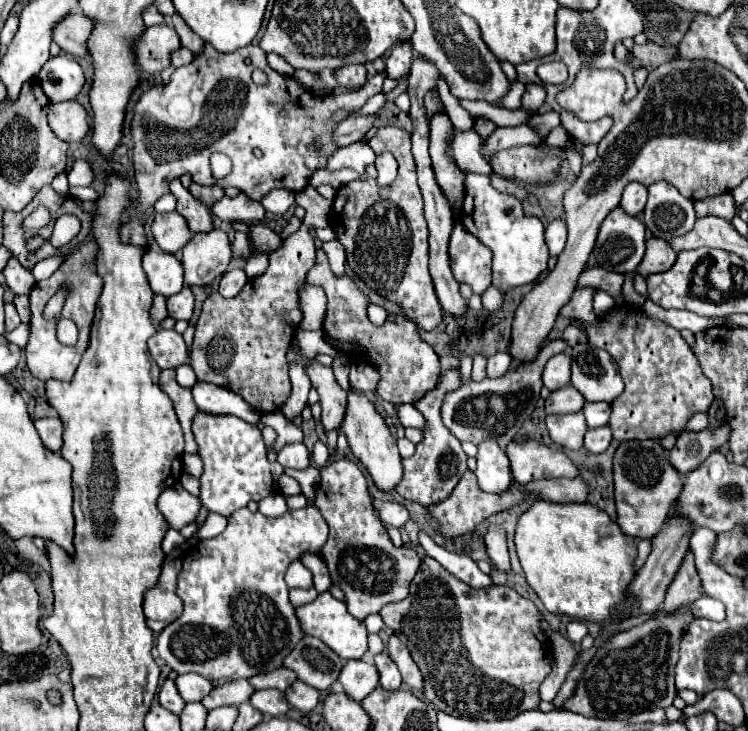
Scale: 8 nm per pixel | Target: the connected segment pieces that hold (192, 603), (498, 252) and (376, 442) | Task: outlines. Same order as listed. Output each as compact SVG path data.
M313 504L279 518L253 514L247 508L233 512L225 532L185 552L177 578L185 610L159 634L159 656L177 674L197 672L211 682L251 678L283 666L283 658L307 636L289 602L285 572L303 554L319 554L327 530Z
M465 176L465 200L473 200L469 212L461 212L461 224L493 252L493 286L501 292L531 284L547 270L549 250L543 240L543 224L535 216L525 216L521 202L491 188L489 176Z
M349 392L349 404L347 404L347 414L345 414L345 422L341 428L349 440L351 452L355 458L359 458L359 462L367 468L373 484L385 492L385 494L393 494L397 484L401 482L403 476L403 458L399 454L397 448L397 440L391 436L385 420L379 416L379 412L375 410L375 406L359 392Z

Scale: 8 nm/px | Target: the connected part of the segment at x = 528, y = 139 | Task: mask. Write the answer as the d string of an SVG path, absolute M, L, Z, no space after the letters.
M521 124L515 128L497 128L495 134L487 140L483 146L483 156L489 160L489 154L493 150L503 150L511 146L523 146L523 144L541 144L543 136L535 132L535 128Z

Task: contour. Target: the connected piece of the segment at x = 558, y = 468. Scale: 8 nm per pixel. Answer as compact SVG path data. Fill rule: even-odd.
M511 442L507 446L511 472L519 484L529 484L543 478L575 478L577 466L561 452L541 442Z

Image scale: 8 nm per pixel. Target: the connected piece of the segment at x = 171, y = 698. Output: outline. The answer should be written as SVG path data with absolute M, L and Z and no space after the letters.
M169 678L163 682L157 698L159 698L159 704L165 706L167 710L171 710L173 714L181 714L181 710L183 710L183 706L185 706L183 698L179 696L179 692L177 692L177 688L175 688L175 682L169 680Z

